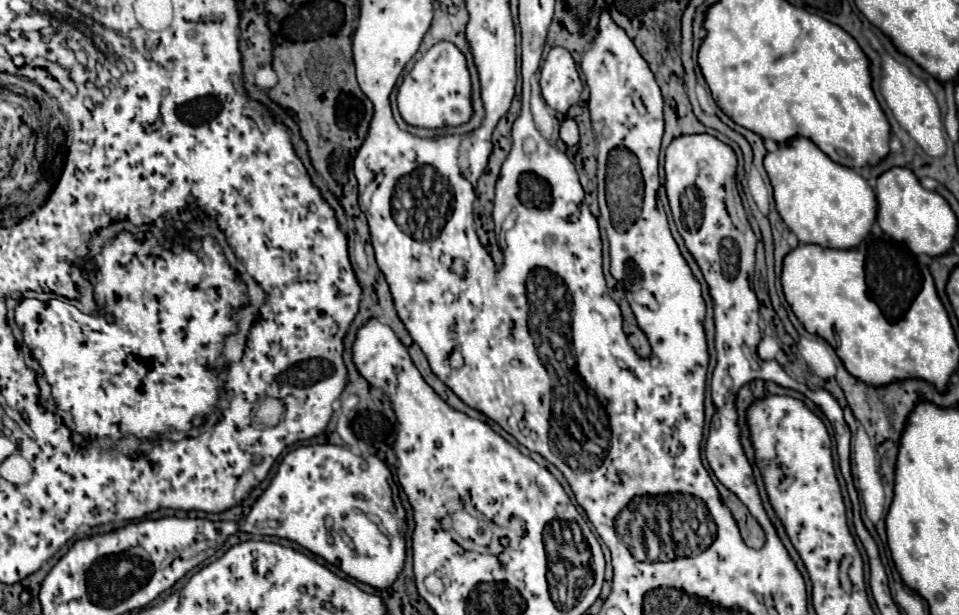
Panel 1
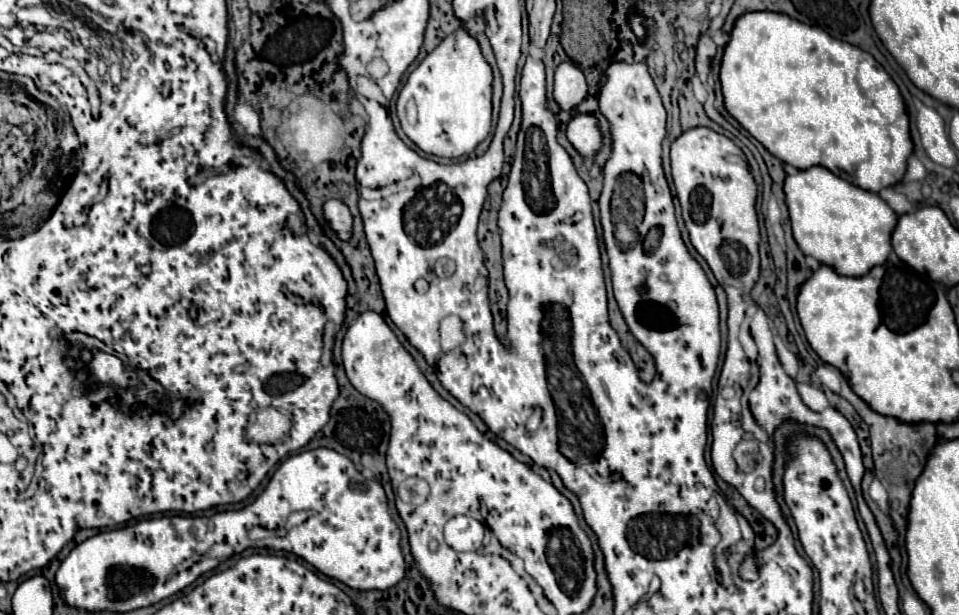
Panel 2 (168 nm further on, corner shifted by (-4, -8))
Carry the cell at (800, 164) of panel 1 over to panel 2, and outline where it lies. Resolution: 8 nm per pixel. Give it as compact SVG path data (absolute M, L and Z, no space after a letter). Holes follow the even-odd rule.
M826 167L800 169L784 179L784 195L794 239L804 255L832 265L840 275L860 277L872 265L880 265L892 251L888 237L896 225L896 213L876 193L860 189Z

